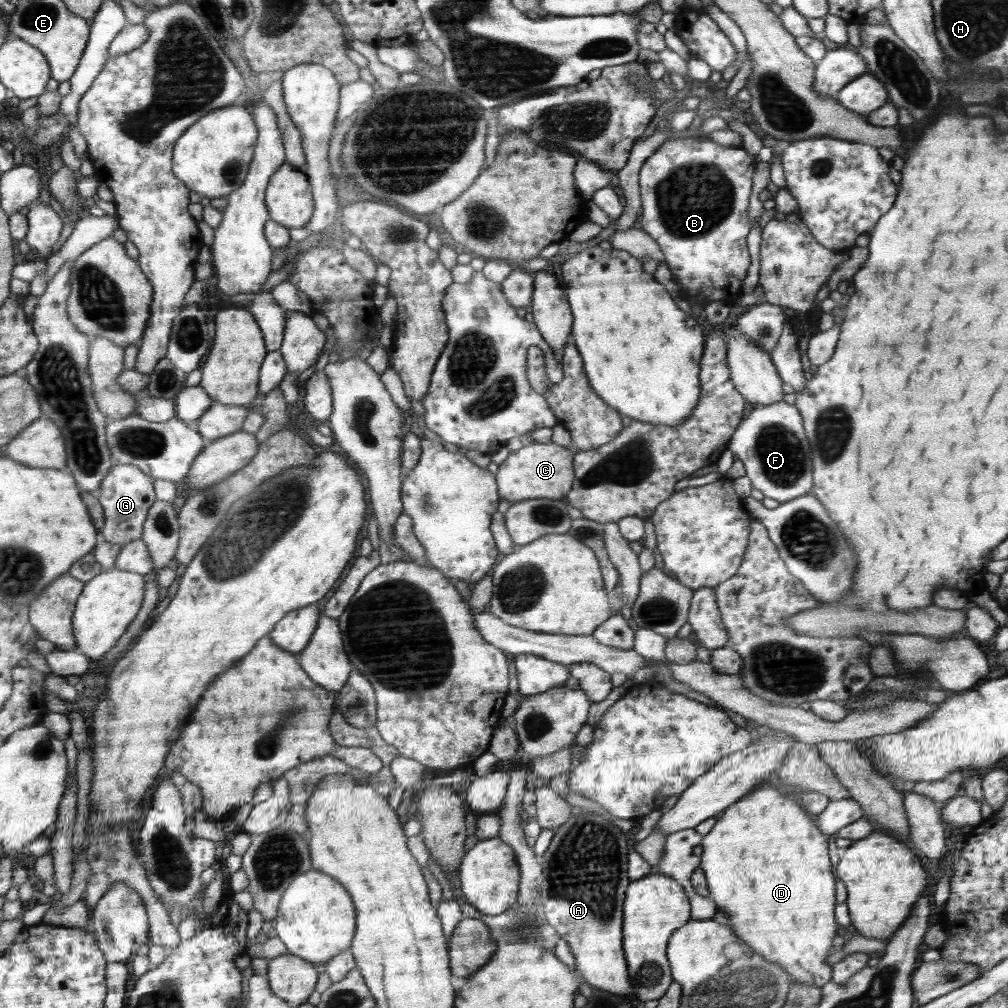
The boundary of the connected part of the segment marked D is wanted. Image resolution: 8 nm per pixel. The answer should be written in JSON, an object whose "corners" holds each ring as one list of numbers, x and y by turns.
{"corners":[[764,782,764,784,746,794,740,801,722,811,718,820,714,823,713,829,708,834,705,834,701,845,703,853,700,867,704,870,710,890,709,898,717,904,718,911,728,915,728,918,730,918,729,927,733,928,734,932,738,932,738,936,754,952,762,954,771,963,779,964,791,976,794,983,823,987,826,983,832,981,833,978,830,978,830,974,833,974,833,972,830,970,830,966,826,966,826,956,828,956,828,952,832,948,832,938,836,938,836,930,838,930,836,916,834,916,834,908,836,908,834,882,836,882,836,878,832,874,832,864,830,864,830,858,828,858,826,836,817,827,817,824,814,824,814,820,794,802,794,798,790,800,784,798,780,794,780,790,776,790,776,786,773,786,770,782]]}

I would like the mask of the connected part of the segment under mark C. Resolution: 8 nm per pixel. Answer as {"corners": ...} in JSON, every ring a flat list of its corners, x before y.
{"corners":[[530,443,517,451,512,451,496,472,498,488,502,500,510,503,526,499,564,499,573,488,576,472,573,460,576,453,572,449,553,443]]}

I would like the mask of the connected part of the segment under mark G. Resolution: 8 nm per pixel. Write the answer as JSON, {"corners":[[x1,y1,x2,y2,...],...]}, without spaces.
{"corners":[[131,464,114,465,96,490,96,497,103,506,105,521,101,526,103,541,124,546,142,536,144,520,149,516,148,508,154,504,156,483,141,468]]}

